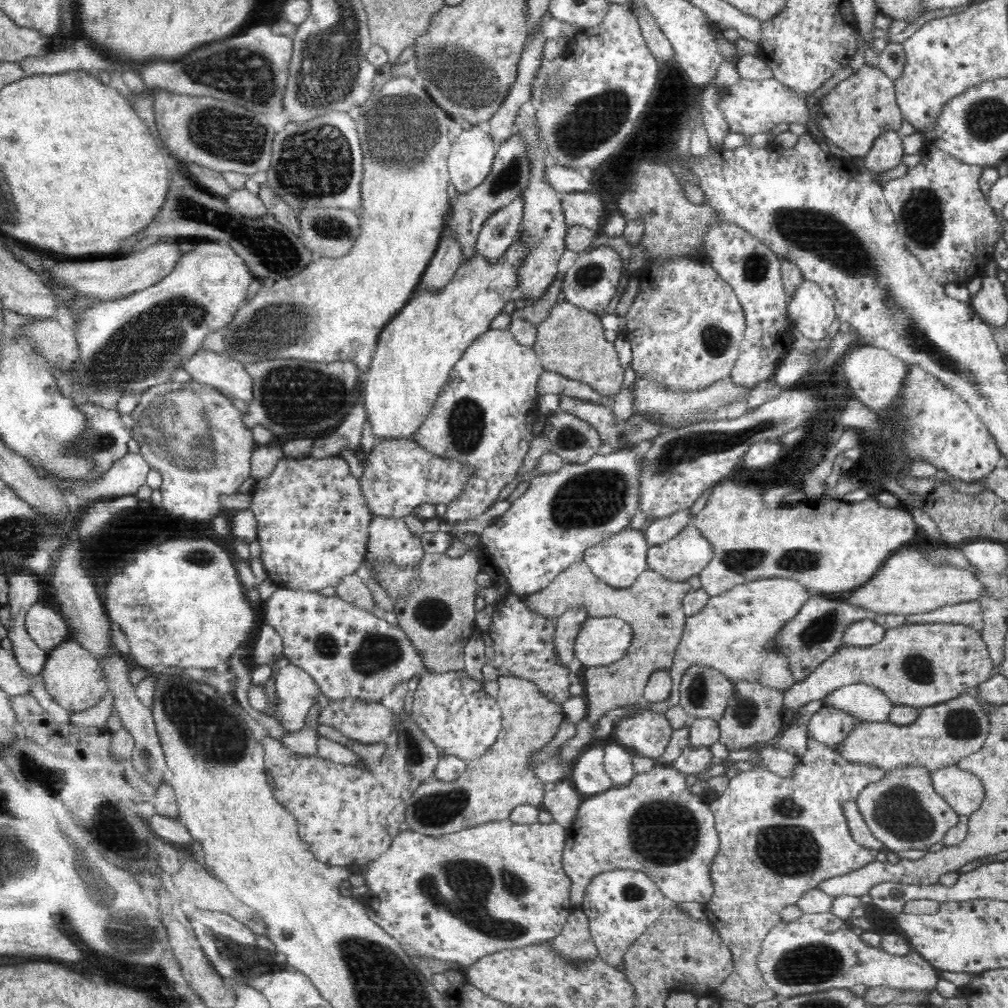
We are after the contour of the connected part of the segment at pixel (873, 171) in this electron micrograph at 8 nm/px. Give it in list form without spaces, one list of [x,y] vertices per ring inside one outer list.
[[[888,130],[874,142],[870,152],[863,158],[863,168],[869,170],[868,174],[875,177],[875,180],[878,180],[878,176],[886,170],[901,164],[904,155],[901,139],[898,130]]]

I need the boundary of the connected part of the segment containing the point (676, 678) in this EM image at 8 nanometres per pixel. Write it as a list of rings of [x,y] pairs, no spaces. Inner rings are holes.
[[[762,578],[734,585],[726,593],[710,596],[709,602],[694,616],[687,617],[683,634],[673,658],[670,676],[673,680],[670,698],[665,702],[625,706],[604,714],[594,724],[594,736],[608,738],[616,724],[625,716],[638,712],[666,713],[679,705],[679,684],[683,674],[695,664],[711,666],[732,681],[749,679],[776,689],[785,690],[795,684],[786,657],[775,648],[775,636],[787,622],[798,614],[812,593],[805,586],[788,578]]]

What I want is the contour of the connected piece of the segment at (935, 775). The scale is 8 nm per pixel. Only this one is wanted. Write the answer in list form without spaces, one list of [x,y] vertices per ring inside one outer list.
[[[950,765],[931,773],[934,789],[959,815],[972,814],[982,804],[982,781],[971,772]]]

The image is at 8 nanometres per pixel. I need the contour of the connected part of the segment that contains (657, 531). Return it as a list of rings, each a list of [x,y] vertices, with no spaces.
[[[684,509],[674,512],[670,516],[655,519],[644,531],[646,543],[652,547],[669,541],[686,529],[686,526],[692,524],[694,518],[690,509]]]

